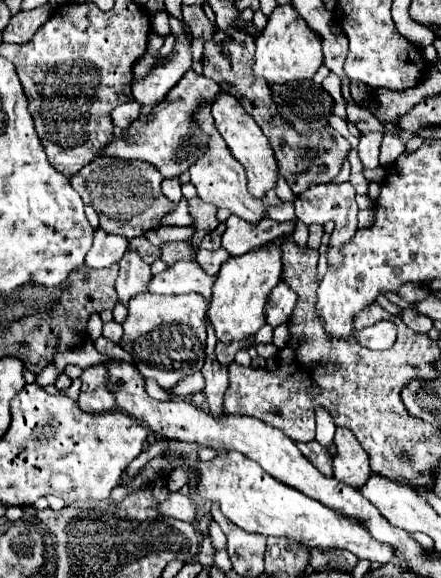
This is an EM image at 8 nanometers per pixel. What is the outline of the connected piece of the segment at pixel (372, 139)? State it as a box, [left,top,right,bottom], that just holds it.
[359,133,383,169]

